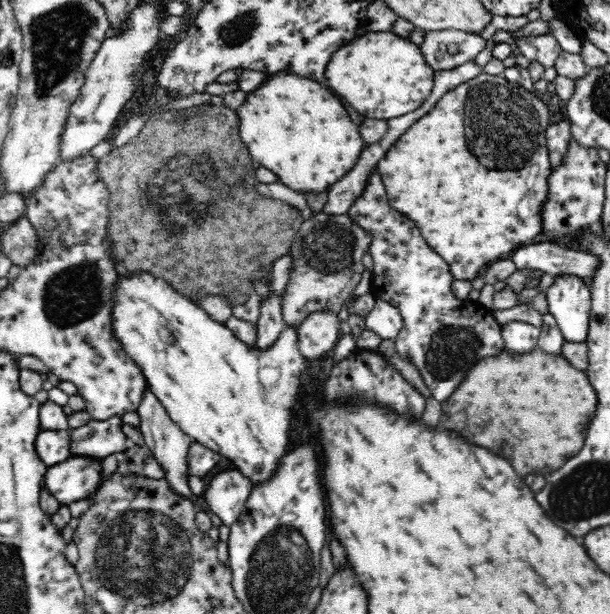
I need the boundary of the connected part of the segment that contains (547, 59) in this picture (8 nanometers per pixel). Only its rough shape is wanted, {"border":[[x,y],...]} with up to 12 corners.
{"border":[[552,34],[514,39],[531,62],[552,67],[560,44]]}

